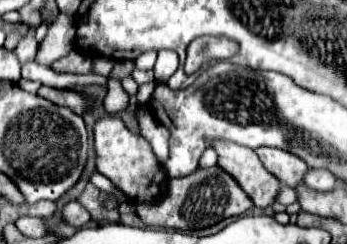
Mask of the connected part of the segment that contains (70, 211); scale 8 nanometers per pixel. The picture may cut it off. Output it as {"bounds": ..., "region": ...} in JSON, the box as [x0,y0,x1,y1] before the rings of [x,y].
{"bounds":[62,203,90,225],"region":[[[68,203],[64,209],[62,209],[62,215],[64,215],[64,223],[70,223],[70,225],[84,225],[90,221],[90,213],[78,205],[78,203]]]}

